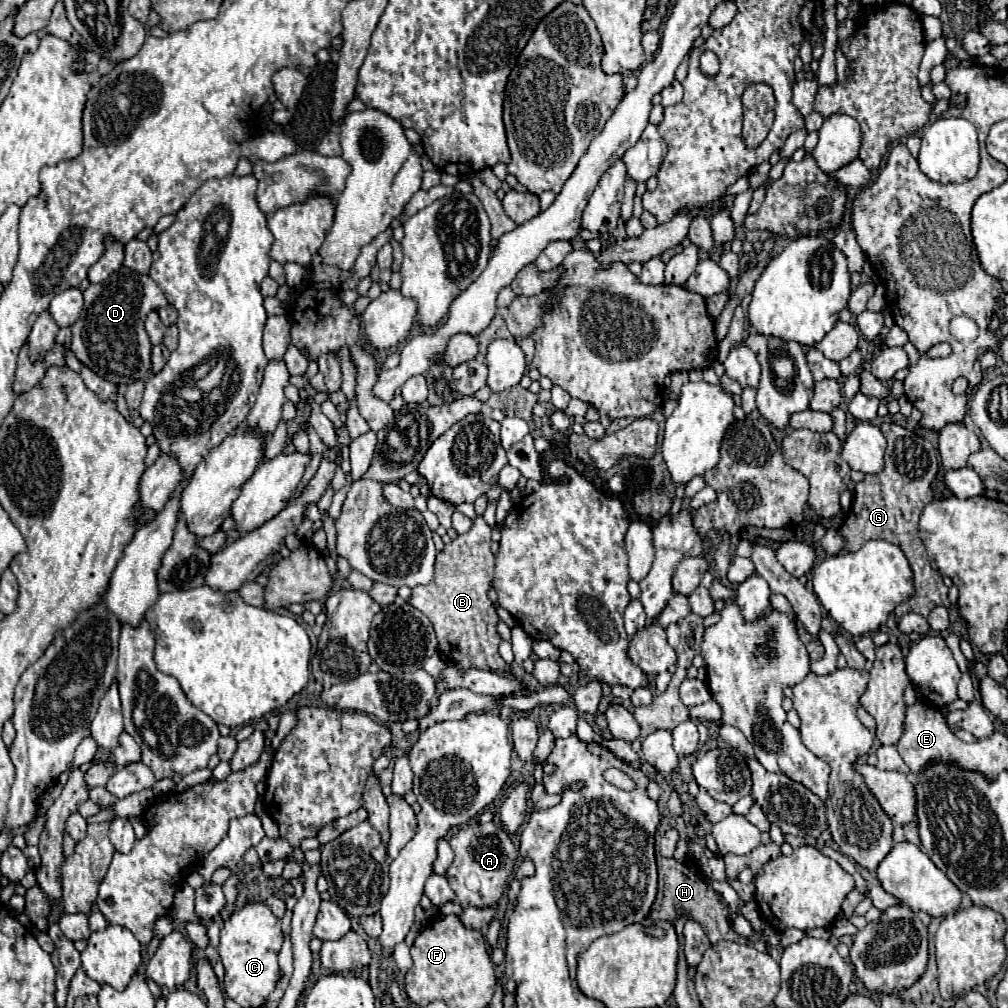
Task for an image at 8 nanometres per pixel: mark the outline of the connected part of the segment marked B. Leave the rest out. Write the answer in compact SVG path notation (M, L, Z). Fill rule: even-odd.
M476 516L470 532L460 534L436 556L436 576L426 586L416 586L412 590L410 604L424 612L438 636L442 654L448 662L460 668L480 668L480 670L510 670L508 664L498 654L500 636L496 632L498 614L488 598L490 582L494 576L494 554L490 552L490 526L484 516Z

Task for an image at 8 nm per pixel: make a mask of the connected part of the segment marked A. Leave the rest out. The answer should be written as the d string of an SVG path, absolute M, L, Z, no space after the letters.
M470 822L460 830L456 830L448 842L450 842L450 848L454 850L454 862L446 870L446 878L456 894L452 902L460 904L462 908L494 906L504 892L504 886L512 874L512 868L518 856L518 850L512 844L506 830L496 822L488 822L488 824Z

